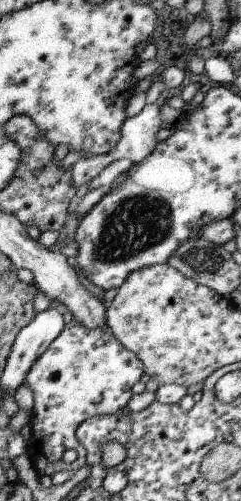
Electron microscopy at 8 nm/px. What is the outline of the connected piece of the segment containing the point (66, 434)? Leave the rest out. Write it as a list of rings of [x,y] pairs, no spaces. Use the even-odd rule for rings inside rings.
[[[78,321],[66,323],[40,357],[32,362],[23,381],[33,397],[25,454],[37,475],[52,476],[56,472],[73,472],[82,467],[86,452],[76,439],[76,427],[91,417],[122,411],[132,395],[132,385],[142,373],[140,360],[116,341],[108,326],[88,331]],[[68,449],[75,451],[76,459],[66,464],[62,454]]]

